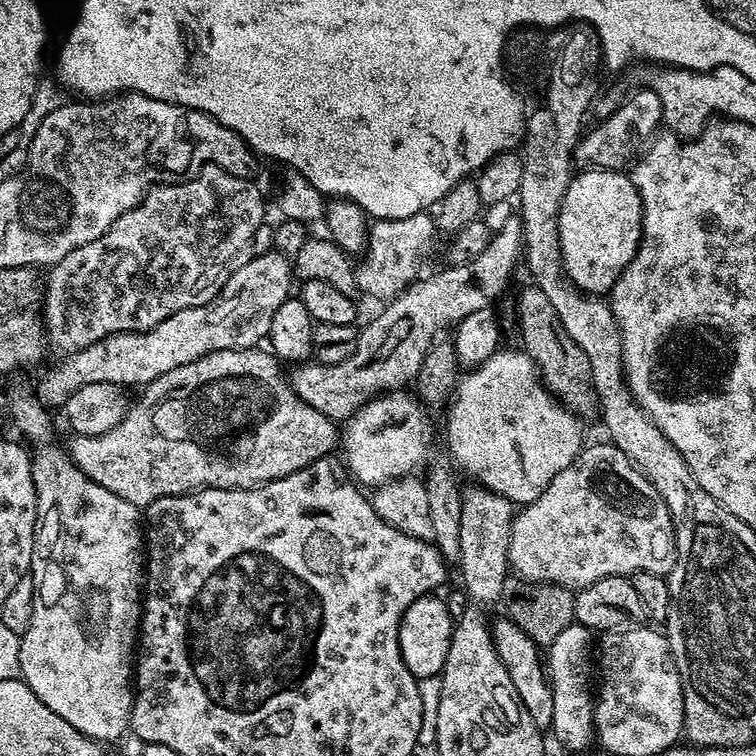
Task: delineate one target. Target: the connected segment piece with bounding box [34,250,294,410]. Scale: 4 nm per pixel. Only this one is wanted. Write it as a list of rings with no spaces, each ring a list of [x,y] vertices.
[[[275,250],[253,256],[232,277],[218,289],[216,296],[208,304],[194,306],[166,318],[160,325],[150,332],[123,332],[117,336],[108,336],[105,340],[91,344],[86,350],[65,355],[57,368],[52,368],[35,385],[34,391],[49,410],[56,410],[59,404],[67,405],[72,395],[81,388],[91,384],[140,384],[147,386],[152,380],[157,380],[162,374],[174,370],[178,366],[186,366],[198,358],[208,356],[218,350],[234,350],[235,348],[255,348],[267,337],[270,322],[274,318],[274,310],[282,306],[282,302],[289,299],[294,281],[294,268],[285,253]]]

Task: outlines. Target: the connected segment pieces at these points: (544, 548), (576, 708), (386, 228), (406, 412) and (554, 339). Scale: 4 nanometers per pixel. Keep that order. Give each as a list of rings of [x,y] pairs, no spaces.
[[[603,442],[604,444],[592,444],[581,447],[580,453],[576,455],[576,460],[562,470],[542,490],[542,494],[533,504],[523,505],[522,510],[515,513],[512,522],[512,533],[510,534],[508,563],[511,571],[525,582],[532,580],[549,580],[552,584],[561,584],[564,590],[579,590],[588,587],[589,584],[598,582],[607,576],[627,576],[631,577],[635,572],[649,572],[650,574],[667,577],[676,561],[676,539],[674,538],[674,526],[672,525],[672,515],[666,506],[666,502],[658,494],[658,490],[650,483],[645,476],[636,469],[636,463],[632,461],[626,453],[618,450],[615,444]]]
[[[573,622],[554,638],[554,642],[546,652],[546,667],[552,685],[554,698],[554,718],[552,719],[551,735],[556,735],[556,740],[564,748],[572,752],[580,752],[583,748],[593,747],[594,729],[592,727],[592,710],[594,707],[593,689],[588,689],[588,679],[594,676],[594,636],[583,624]]]
[[[419,212],[398,220],[376,220],[370,227],[362,262],[357,263],[357,289],[378,300],[387,302],[404,292],[419,277],[420,260],[430,250],[437,235],[435,217],[428,212]]]
[[[397,390],[381,394],[375,400],[369,400],[348,417],[342,428],[342,452],[344,448],[344,460],[349,468],[347,471],[357,485],[379,486],[388,480],[397,480],[399,476],[411,476],[420,470],[416,468],[422,467],[424,459],[428,456],[428,420],[420,411],[422,405],[411,391]]]
[[[535,286],[522,289],[516,300],[516,320],[520,323],[523,351],[536,363],[540,379],[552,393],[552,399],[577,418],[585,418],[591,412],[593,415],[597,411],[598,401],[592,381],[590,358],[586,358],[586,354],[582,354],[582,346],[578,346],[578,342],[566,334],[566,326],[562,326],[558,310],[550,306],[550,298],[546,298],[546,294],[542,294],[542,290]]]

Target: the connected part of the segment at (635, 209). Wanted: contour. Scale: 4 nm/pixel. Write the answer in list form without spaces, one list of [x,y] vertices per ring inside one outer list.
[[[603,168],[577,171],[568,183],[568,192],[562,198],[562,206],[558,214],[560,261],[564,264],[564,275],[582,292],[600,290],[596,288],[611,290],[616,285],[616,279],[623,274],[627,264],[634,258],[640,245],[644,217],[640,195],[635,192],[631,175],[618,175],[622,174]]]

